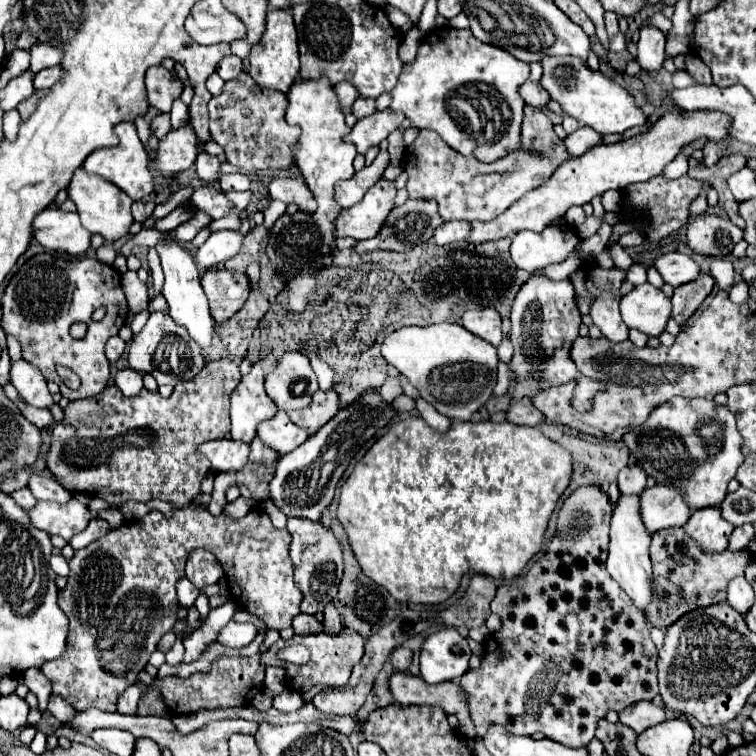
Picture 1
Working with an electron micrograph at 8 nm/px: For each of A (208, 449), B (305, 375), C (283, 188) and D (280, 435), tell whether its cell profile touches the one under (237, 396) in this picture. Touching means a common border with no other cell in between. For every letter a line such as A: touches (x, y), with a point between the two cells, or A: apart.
A: touches (240, 441)
B: touches (269, 395)
C: apart
D: touches (263, 421)

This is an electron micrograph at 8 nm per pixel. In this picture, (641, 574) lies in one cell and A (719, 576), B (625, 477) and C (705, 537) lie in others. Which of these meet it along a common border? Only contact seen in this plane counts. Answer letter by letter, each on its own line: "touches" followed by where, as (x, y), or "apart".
A: touches (652, 572)
B: touches (629, 493)
C: apart

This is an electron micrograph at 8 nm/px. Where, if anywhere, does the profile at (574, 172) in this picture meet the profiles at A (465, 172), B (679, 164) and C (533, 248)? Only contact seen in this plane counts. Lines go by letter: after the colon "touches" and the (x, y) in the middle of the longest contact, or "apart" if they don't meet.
A: touches (523, 195)
B: touches (667, 163)
C: touches (531, 230)

